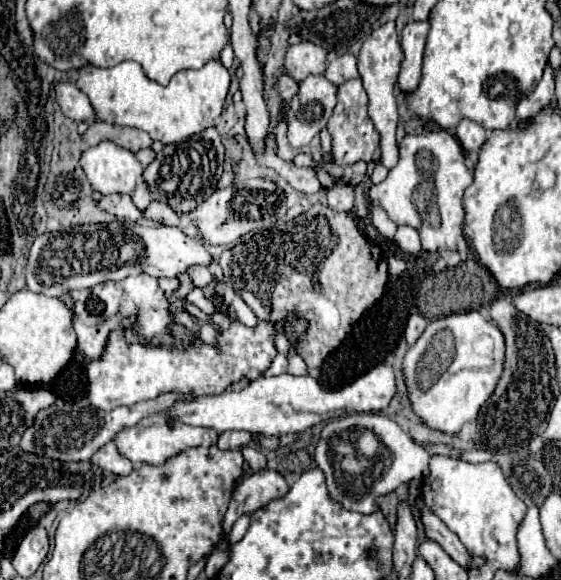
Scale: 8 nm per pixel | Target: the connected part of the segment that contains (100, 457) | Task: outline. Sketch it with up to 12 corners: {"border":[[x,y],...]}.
{"border":[[114,442],[102,446],[92,464],[112,474],[130,474],[134,464]]}

